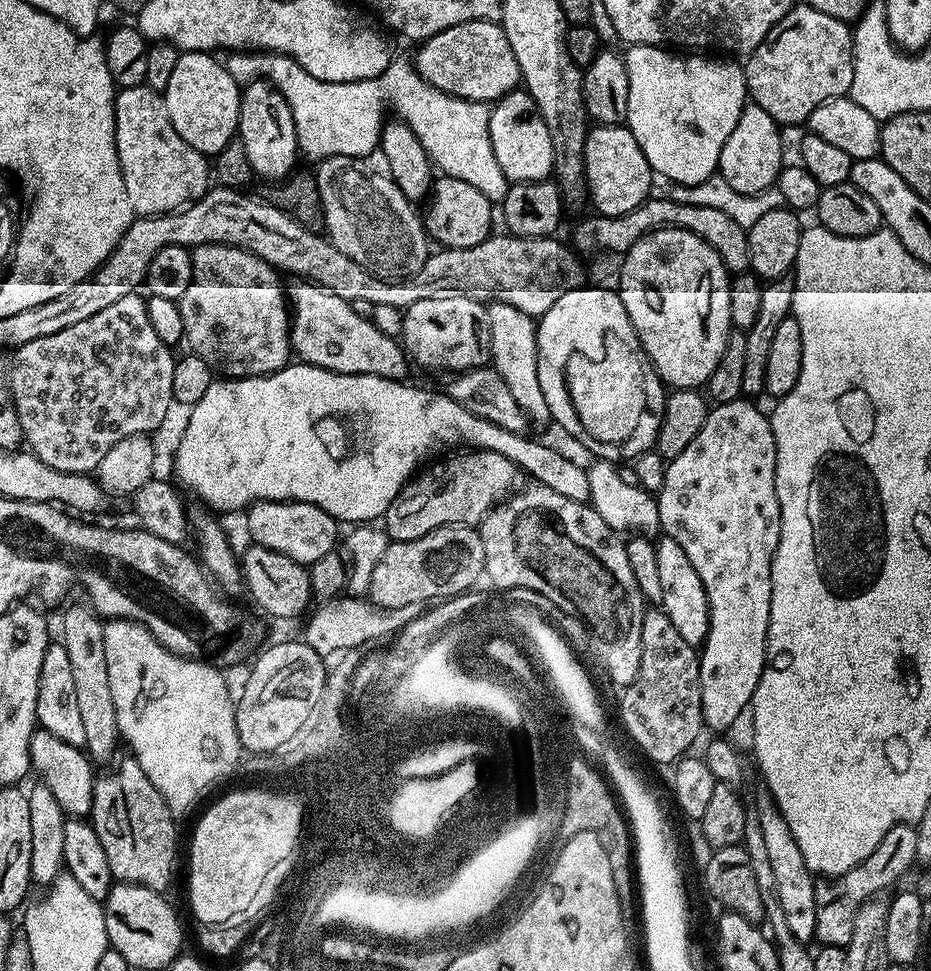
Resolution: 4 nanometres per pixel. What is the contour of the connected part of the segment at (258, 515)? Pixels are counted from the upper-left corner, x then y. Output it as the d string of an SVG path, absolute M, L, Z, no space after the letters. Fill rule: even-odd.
M257 500L247 509L248 515L248 540L258 546L266 546L266 550L274 550L274 554L286 554L294 562L309 566L334 551L338 544L336 528L338 522L326 510L314 506L305 500Z

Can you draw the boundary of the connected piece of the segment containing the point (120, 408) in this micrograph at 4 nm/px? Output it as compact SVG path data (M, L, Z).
M133 294L126 298L118 298L111 306L106 306L106 310L101 310L99 314L93 314L75 326L69 326L66 330L58 330L58 334L46 334L46 338L34 338L34 342L26 342L26 346L15 349L11 353L8 365L8 389L12 392L12 401L18 414L18 422L22 426L24 435L23 443L27 451L33 452L46 466L50 466L59 472L79 472L81 474L95 473L96 468L106 458L107 452L122 438L131 436L142 436L152 434L155 428L160 428L164 424L164 419L168 416L168 411L174 408L172 399L172 387L174 386L174 366L177 357L172 356L173 349L154 334L154 326L150 326L150 314L145 297L140 294Z

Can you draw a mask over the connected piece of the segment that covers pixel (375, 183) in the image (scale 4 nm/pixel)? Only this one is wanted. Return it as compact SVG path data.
M331 156L319 161L317 168L320 169L315 169L314 175L324 211L326 235L333 246L342 250L342 254L346 254L346 258L354 258L354 262L370 270L370 274L383 280L405 280L421 268L422 262L426 262L430 254L430 237L424 231L421 213L412 209L415 208L413 201L404 197L391 176L383 171L371 172L370 169L364 168L364 164L363 159L354 156Z

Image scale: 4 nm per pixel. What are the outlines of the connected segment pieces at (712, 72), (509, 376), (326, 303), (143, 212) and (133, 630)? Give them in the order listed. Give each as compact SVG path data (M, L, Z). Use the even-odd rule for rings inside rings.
M633 44L627 51L623 53L630 78L626 127L634 134L634 142L638 142L642 154L646 154L653 173L665 176L673 185L698 184L717 175L722 146L734 126L738 126L738 118L749 99L745 69L731 64L728 58L711 60L708 54L681 54L655 44Z
M492 302L487 305L490 322L491 367L502 374L502 382L514 394L514 402L528 415L533 425L549 423L552 420L550 406L546 406L546 394L542 394L542 382L538 382L538 342L536 341L537 321L531 316L514 310L514 306Z
M296 282L286 292L290 305L290 335L293 353L303 363L331 372L377 376L387 380L407 377L410 357L397 337L382 334L371 320L354 314L351 303L311 282Z
M142 83L133 88L117 91L114 106L114 130L116 131L116 153L126 182L126 194L130 194L130 206L137 217L161 216L163 212L175 212L193 200L199 200L210 187L210 160L204 153L194 150L174 130L170 114L166 110L163 95Z
M108 620L104 626L104 641L106 642L106 674L110 674L110 694L114 697L114 710L118 714L118 730L120 731L123 743L128 743L131 755L135 756L138 766L146 770L146 778L154 782L158 794L166 802L166 806L174 814L188 812L200 800L203 792L208 792L219 780L224 780L232 771L241 767L242 749L238 730L236 729L236 706L233 693L228 693L228 684L224 681L224 676L215 663L203 660L187 660L185 656L176 656L170 650L166 650L152 637L140 624L135 624L132 620Z

